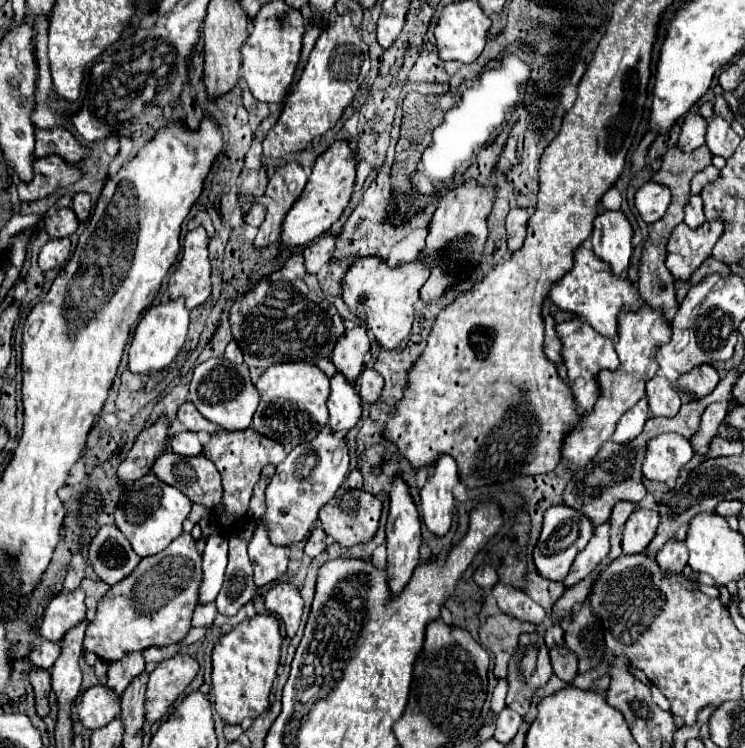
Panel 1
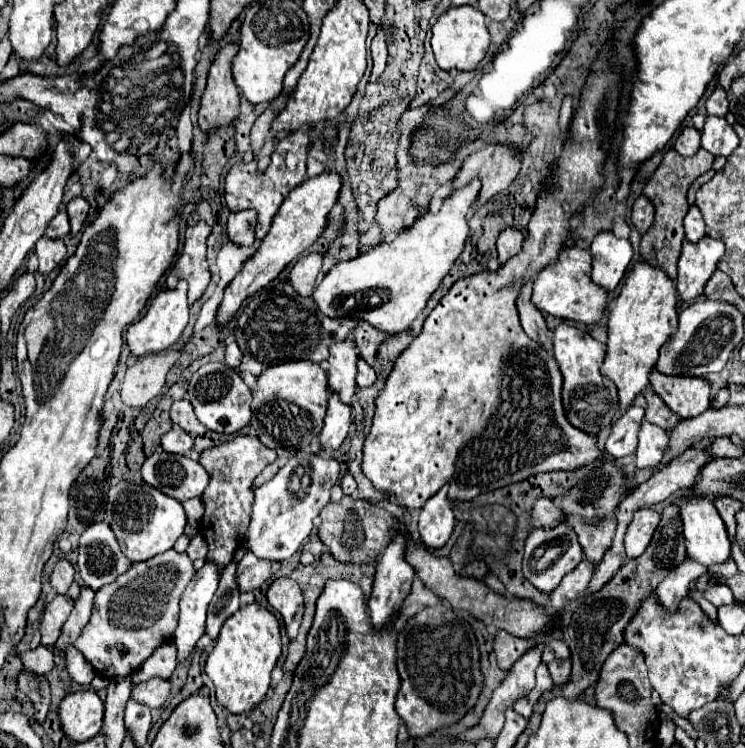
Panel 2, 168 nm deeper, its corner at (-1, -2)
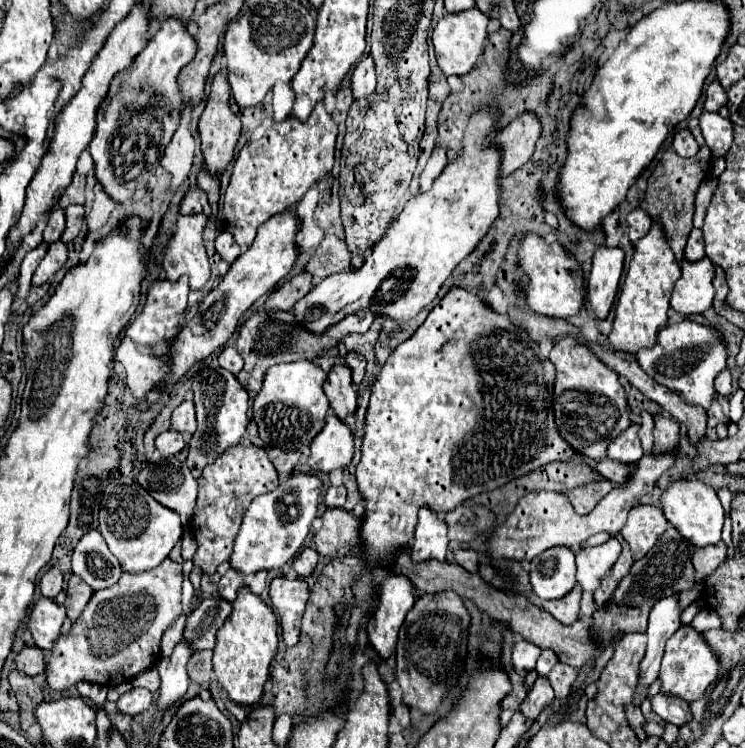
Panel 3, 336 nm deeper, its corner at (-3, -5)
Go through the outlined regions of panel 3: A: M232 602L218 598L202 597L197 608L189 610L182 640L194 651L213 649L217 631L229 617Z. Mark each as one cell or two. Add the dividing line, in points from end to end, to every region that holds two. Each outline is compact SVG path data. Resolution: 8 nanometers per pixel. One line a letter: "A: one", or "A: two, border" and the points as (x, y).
A: one

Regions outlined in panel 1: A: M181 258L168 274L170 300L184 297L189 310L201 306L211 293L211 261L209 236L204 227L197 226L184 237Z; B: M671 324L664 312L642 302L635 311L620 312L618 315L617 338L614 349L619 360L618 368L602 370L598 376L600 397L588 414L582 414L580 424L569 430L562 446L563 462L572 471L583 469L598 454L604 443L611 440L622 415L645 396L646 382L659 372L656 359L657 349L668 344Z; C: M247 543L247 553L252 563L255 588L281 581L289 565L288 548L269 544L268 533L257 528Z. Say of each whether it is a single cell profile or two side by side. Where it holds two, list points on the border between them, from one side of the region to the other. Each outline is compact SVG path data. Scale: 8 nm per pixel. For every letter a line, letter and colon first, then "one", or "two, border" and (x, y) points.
A: one
B: one
C: one

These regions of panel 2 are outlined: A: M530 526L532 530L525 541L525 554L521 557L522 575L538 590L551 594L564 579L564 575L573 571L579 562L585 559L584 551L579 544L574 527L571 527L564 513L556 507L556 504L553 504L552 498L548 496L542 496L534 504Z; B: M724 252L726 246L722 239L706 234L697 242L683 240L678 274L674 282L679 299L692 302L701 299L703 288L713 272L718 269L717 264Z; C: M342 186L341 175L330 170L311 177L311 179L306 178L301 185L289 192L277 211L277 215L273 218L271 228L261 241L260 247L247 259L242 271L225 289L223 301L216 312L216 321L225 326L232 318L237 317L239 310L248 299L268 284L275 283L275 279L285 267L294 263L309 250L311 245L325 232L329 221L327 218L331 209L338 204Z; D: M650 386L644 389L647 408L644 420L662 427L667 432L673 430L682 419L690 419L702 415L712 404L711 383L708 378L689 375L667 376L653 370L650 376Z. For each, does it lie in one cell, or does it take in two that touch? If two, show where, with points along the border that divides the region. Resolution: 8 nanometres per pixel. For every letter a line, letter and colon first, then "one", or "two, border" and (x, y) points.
A: two, border (566, 521), (559, 522), (554, 526), (534, 526), (532, 528)
B: one
C: one
D: two, border (650, 385), (665, 404), (681, 420)

